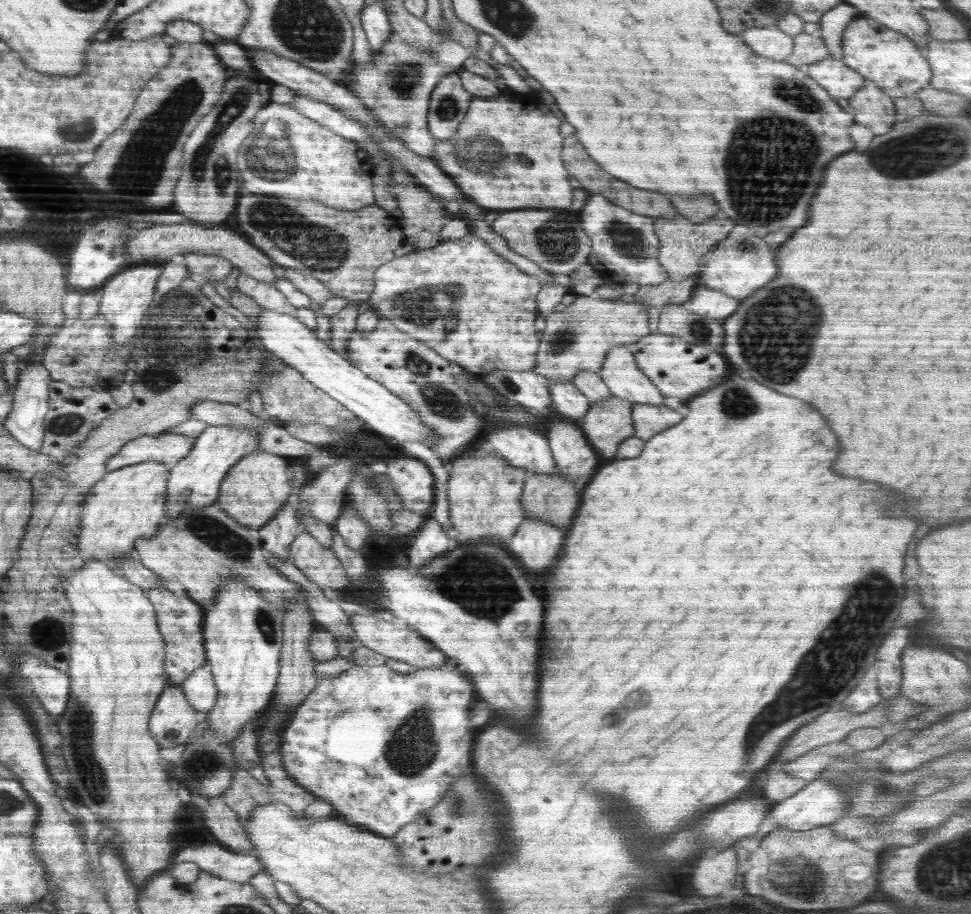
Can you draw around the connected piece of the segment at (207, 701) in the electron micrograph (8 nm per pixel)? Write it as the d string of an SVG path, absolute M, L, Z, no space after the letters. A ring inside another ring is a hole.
M208 662L200 668L196 668L184 682L181 688L188 700L188 704L197 711L207 713L214 707L218 690L213 680L211 666Z

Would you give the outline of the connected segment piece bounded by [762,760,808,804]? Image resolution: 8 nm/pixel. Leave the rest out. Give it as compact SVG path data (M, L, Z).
M785 760L773 762L768 768L769 777L762 790L762 796L773 804L787 800L800 792L808 783L806 780L786 775L781 768L787 764Z

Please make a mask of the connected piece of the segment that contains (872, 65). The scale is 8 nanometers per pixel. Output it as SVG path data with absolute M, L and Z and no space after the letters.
M863 14L846 26L842 34L842 54L846 66L865 79L875 82L893 99L914 97L932 78L932 69L922 56L921 49L912 42L912 38Z

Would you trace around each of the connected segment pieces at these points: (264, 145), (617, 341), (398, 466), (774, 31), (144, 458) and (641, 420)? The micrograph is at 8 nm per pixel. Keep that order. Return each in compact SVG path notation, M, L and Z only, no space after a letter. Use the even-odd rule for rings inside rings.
M268 102L254 115L252 131L238 149L237 160L240 162L237 165L250 174L250 178L244 176L242 180L242 194L278 194L282 198L318 200L338 210L360 210L370 206L375 202L372 190L374 166L373 162L370 164L372 156L358 146L356 141L330 132L292 106ZM288 166L292 166L292 170ZM254 168L266 170L259 176ZM268 168L276 171L268 171Z
M577 295L576 301L566 306L562 312L546 316L546 330L540 333L539 349L534 363L534 372L546 380L564 380L572 383L576 374L582 371L598 373L608 352L613 348L628 346L650 333L646 304L638 303L632 297L623 296L620 300L602 300L595 295Z
M397 456L386 465L384 475L390 479L404 508L429 517L434 506L434 481L426 463L410 456Z
M772 25L772 28L748 28L742 32L742 36L756 54L770 60L786 61L792 53L793 36L782 32L776 25Z
M160 433L127 443L107 462L107 472L143 462L160 462L173 466L192 450L196 438L186 434Z
M632 404L634 436L650 440L652 436L678 424L684 416L664 405Z

